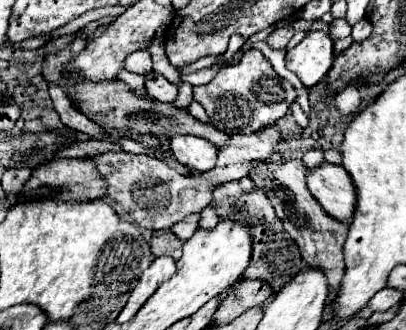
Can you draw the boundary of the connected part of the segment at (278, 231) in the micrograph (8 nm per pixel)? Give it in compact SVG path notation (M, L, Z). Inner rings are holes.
M229 181L229 183L219 185L213 191L213 205L217 209L217 215L219 217L227 215L227 211L231 209L231 203L243 203L243 207L247 207L247 219L251 219L251 227L253 227L253 235L255 235L253 257L251 257L251 263L249 263L247 271L243 273L243 277L245 279L259 279L259 281L267 283L273 289L273 295L277 295L301 271L297 267L287 265L287 263L301 263L297 243L291 239L291 235L279 223L267 195L263 195L263 191L257 191L257 187L247 193L247 191L239 191L237 181Z

